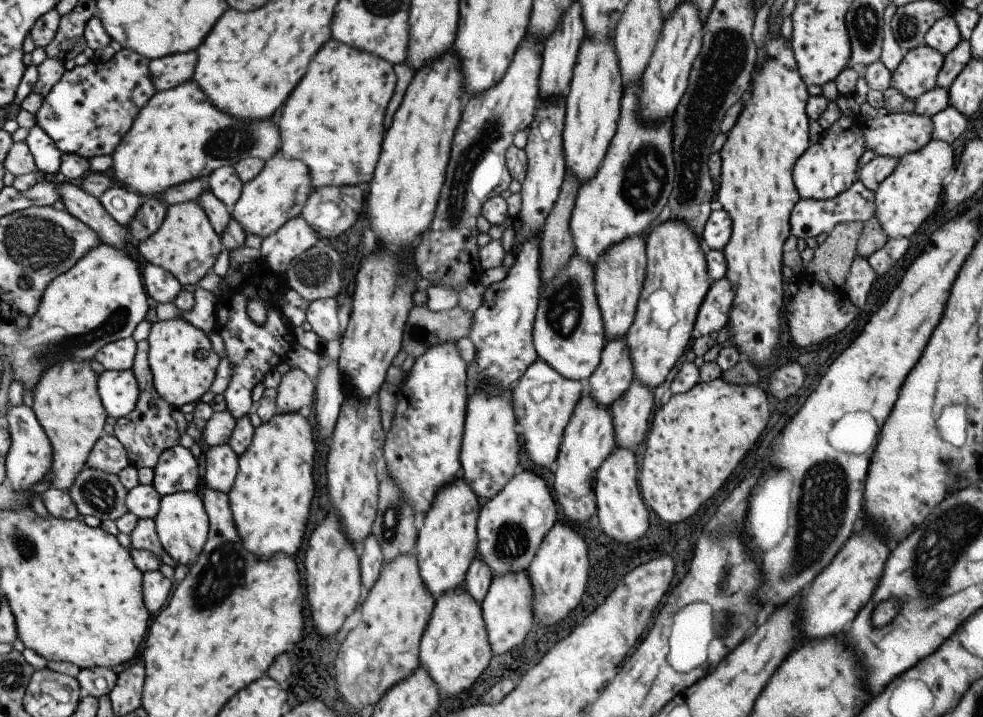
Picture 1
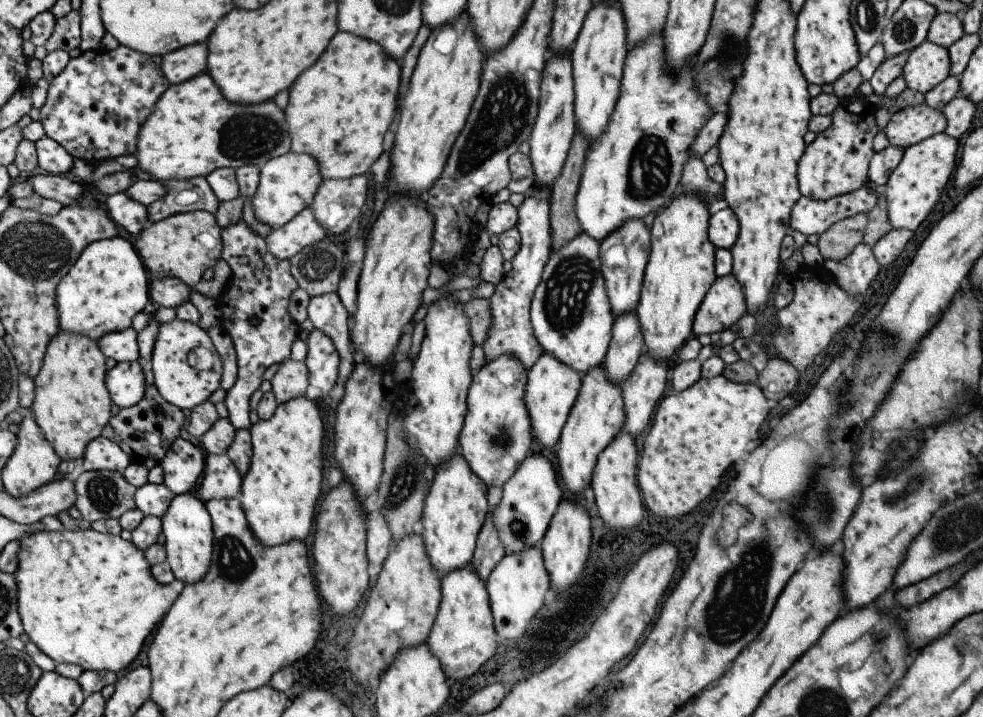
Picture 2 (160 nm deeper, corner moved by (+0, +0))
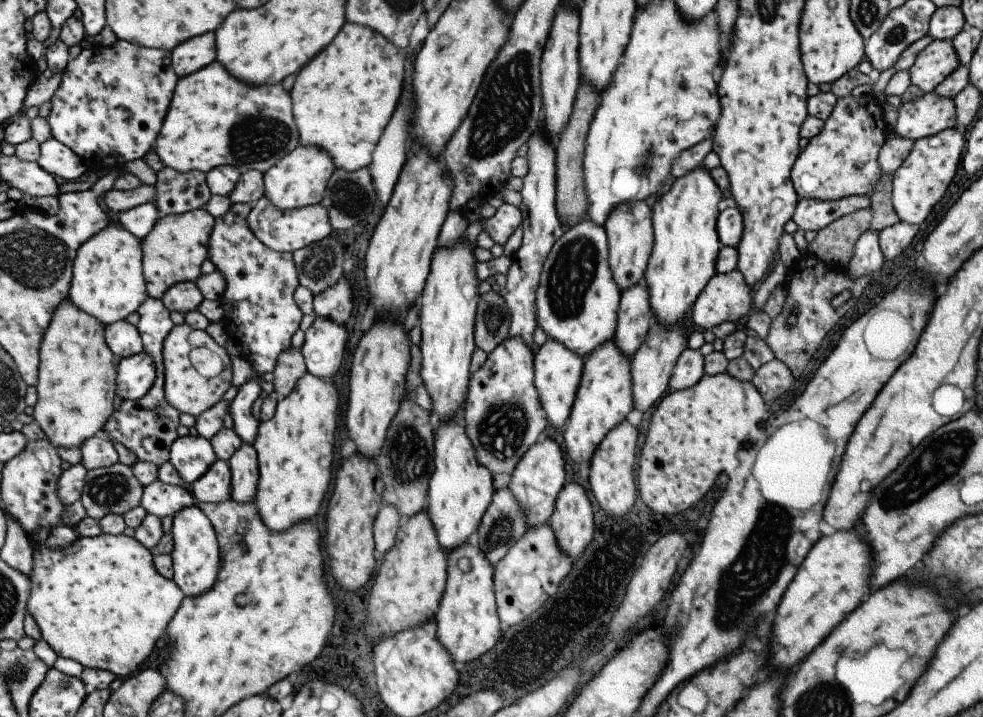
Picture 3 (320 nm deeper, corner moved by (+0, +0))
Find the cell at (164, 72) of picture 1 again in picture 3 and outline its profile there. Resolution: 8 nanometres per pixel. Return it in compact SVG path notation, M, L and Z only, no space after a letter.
M214 32L197 35L169 51L172 69L178 78L206 67L216 59L213 36Z

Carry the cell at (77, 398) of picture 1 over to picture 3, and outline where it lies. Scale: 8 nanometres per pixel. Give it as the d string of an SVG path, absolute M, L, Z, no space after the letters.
M69 299L54 312L41 346L39 402L33 418L57 448L80 447L101 430L113 410L113 354L105 341L105 326L94 316L79 310Z

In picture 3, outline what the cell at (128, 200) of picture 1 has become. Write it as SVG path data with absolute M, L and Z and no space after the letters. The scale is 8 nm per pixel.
M153 200L136 205L126 211L119 213L119 221L127 232L138 239L142 239L155 226L155 221L161 216Z

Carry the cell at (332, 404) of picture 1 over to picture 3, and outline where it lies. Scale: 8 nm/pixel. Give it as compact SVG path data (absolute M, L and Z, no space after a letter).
M315 316L299 348L306 372L329 381L341 366L345 340L347 333L341 323Z

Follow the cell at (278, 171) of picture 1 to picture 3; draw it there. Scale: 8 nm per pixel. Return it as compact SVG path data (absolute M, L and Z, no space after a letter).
M298 144L291 152L262 173L264 194L280 211L314 205L323 198L327 179L334 170L335 166L327 152L313 145Z

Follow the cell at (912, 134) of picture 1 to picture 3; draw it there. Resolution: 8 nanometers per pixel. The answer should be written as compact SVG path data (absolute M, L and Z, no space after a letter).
M931 91L923 93L918 99L902 103L892 130L895 134L914 141L955 126L954 102Z

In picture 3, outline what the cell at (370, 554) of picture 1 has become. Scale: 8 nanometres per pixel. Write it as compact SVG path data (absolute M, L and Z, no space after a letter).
M383 504L377 511L372 524L375 558L381 562L385 553L394 543L402 518L392 504Z

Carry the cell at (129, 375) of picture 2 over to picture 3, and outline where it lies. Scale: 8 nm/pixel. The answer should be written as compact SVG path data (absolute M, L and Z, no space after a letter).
M141 351L118 362L118 396L123 399L139 400L155 380L155 367L150 356Z

